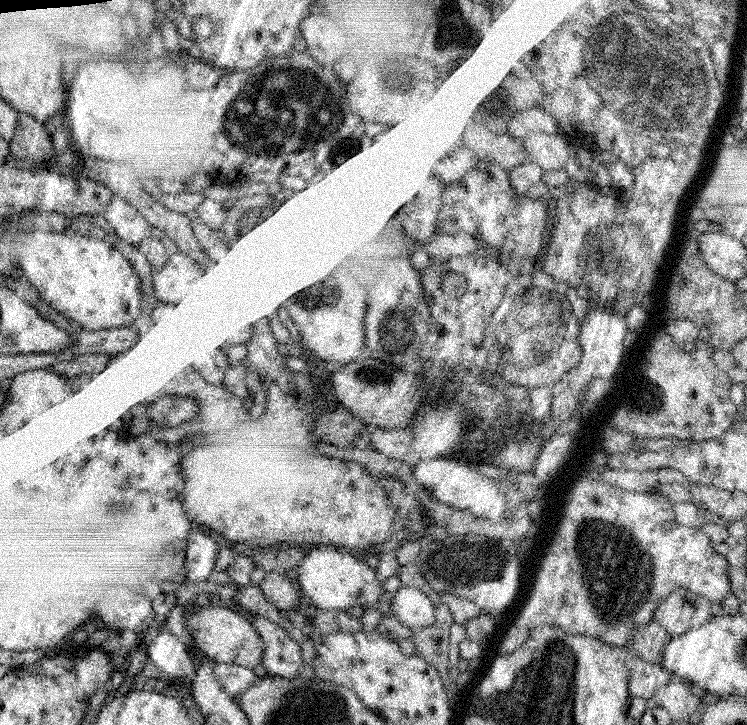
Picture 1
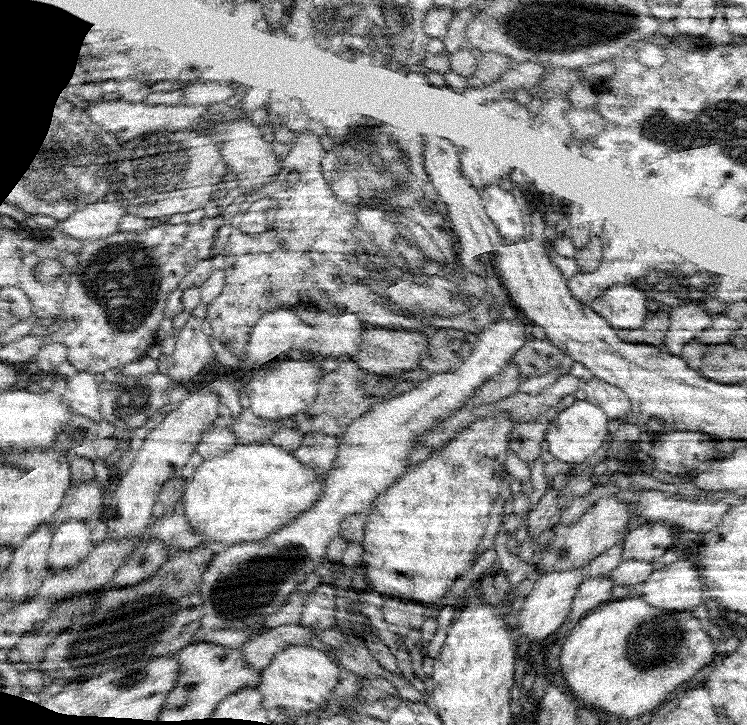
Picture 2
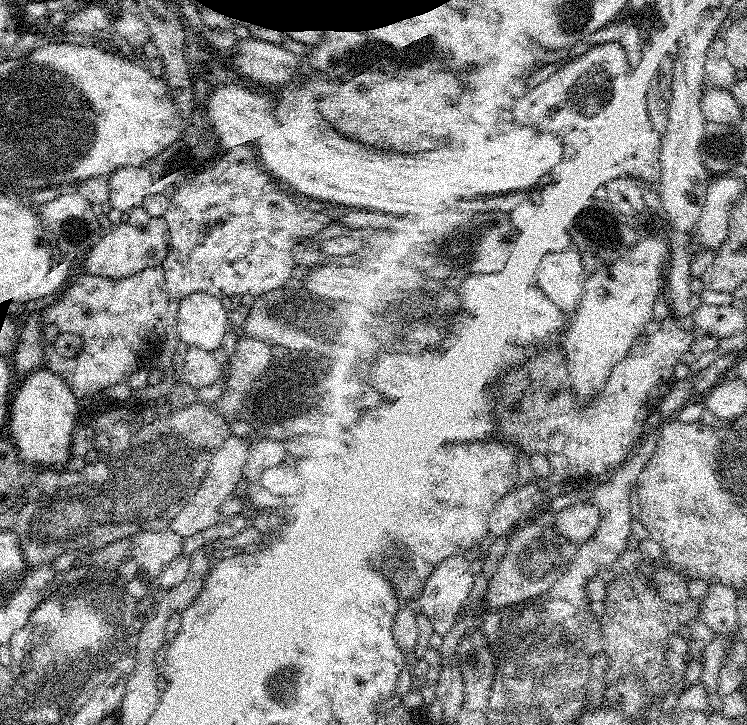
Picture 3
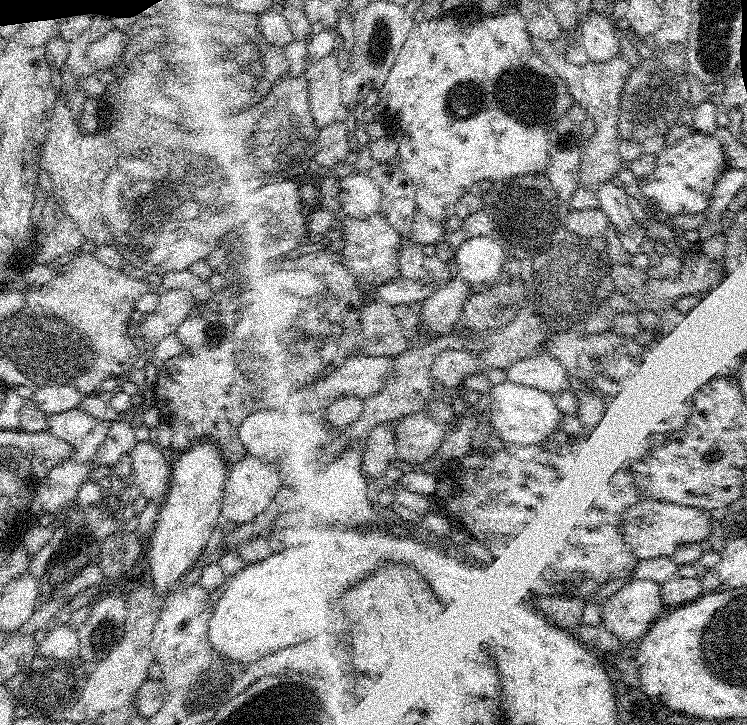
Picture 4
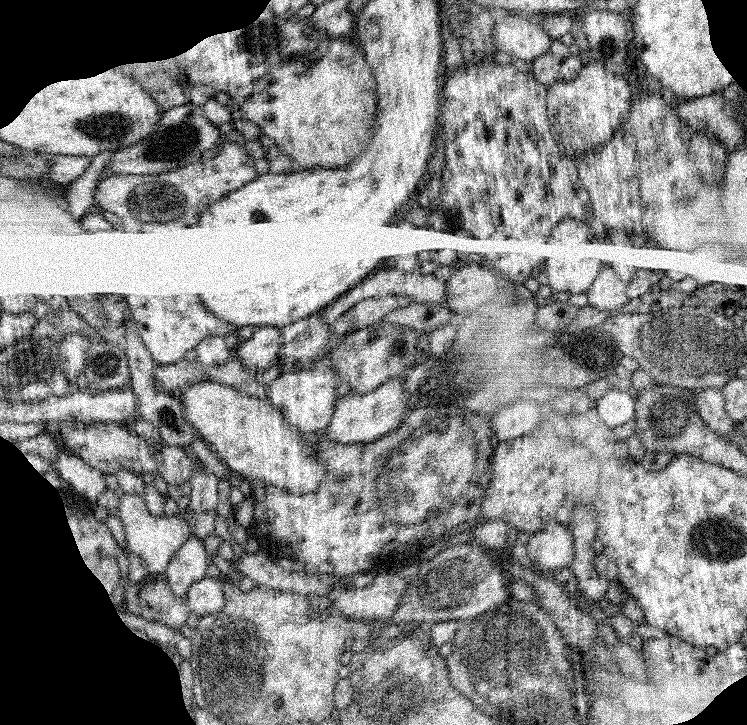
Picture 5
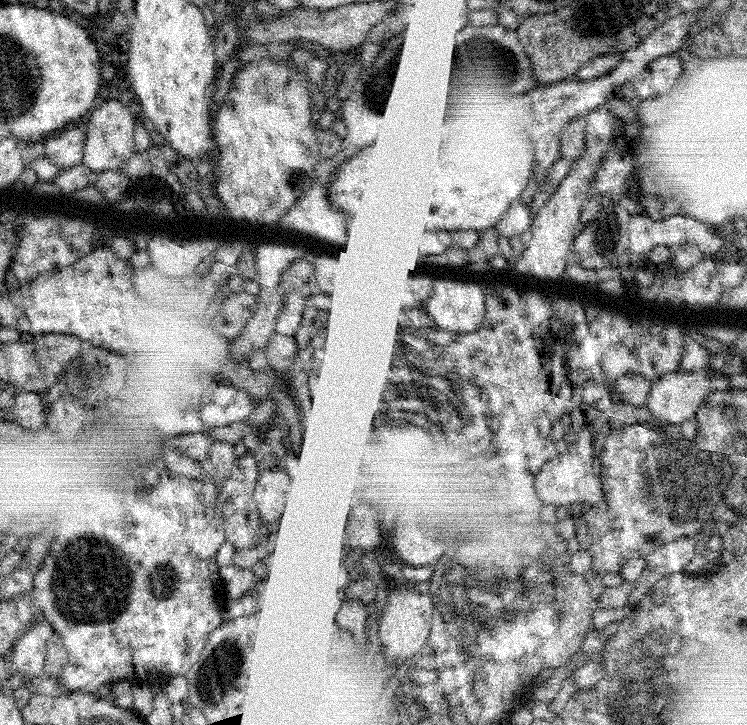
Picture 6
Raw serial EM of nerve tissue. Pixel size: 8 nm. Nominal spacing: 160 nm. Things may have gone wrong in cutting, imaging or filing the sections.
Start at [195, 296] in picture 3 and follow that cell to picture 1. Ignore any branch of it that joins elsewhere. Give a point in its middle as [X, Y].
[331, 579]

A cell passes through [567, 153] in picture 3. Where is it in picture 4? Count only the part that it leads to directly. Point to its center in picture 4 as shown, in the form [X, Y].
[198, 687]

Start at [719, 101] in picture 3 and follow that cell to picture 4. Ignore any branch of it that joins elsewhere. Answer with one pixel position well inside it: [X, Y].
[60, 641]

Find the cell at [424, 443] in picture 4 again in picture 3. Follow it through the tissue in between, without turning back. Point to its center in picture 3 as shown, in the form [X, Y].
[338, 282]

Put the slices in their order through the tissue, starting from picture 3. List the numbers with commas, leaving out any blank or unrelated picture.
3, 5, 4, 6, 2, 1

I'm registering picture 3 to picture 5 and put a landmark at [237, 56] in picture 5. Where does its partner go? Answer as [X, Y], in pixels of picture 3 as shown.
[451, 35]

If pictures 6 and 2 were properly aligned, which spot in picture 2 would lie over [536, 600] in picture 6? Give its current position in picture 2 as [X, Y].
[333, 7]

